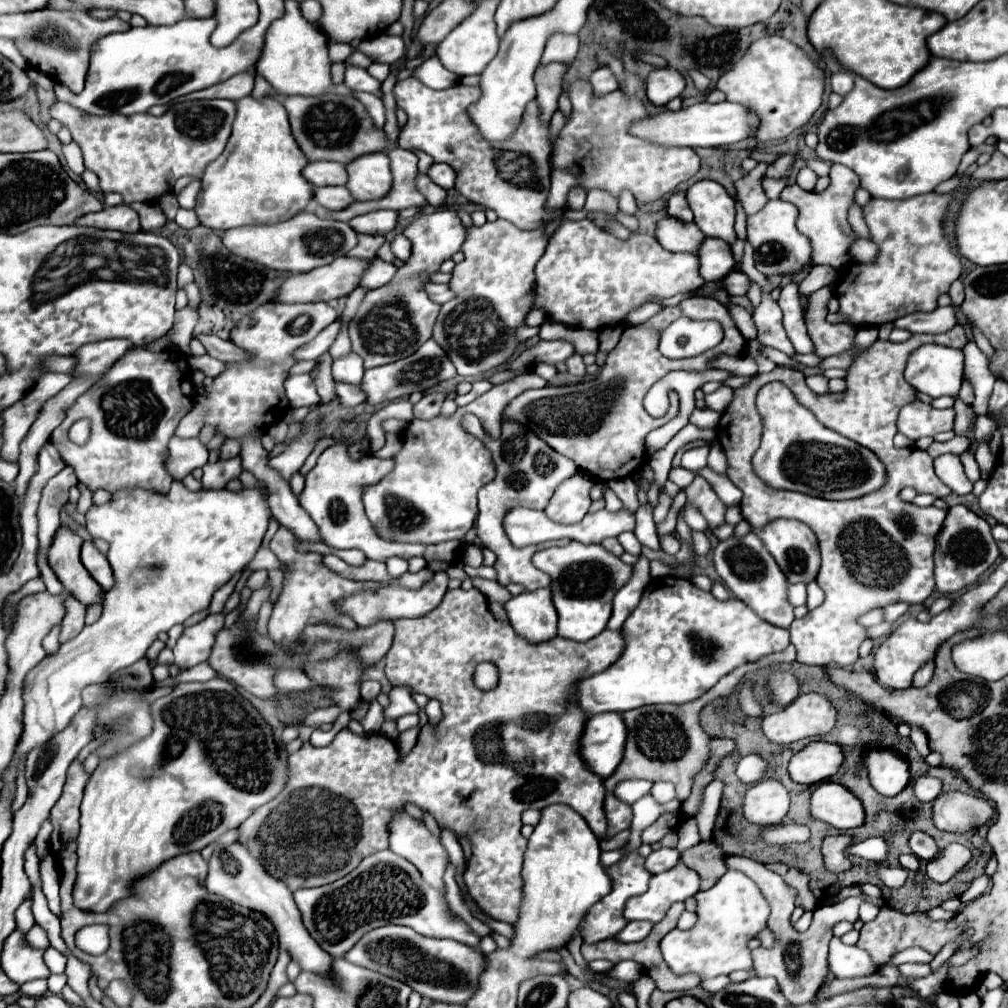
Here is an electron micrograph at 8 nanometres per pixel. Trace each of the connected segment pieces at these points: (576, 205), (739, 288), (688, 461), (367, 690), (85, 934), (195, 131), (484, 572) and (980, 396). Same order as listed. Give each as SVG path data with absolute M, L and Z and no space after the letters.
M576 186L568 192L568 204L574 208L574 210L580 210L584 206L584 200L586 200L586 190Z
M730 272L726 278L720 280L720 284L724 286L724 290L730 294L730 296L740 296L740 294L746 294L748 290L748 284L750 284L750 278L742 272Z
M698 446L698 448L690 448L684 452L682 456L682 466L696 472L700 468L706 466L706 458L708 458L708 446Z
M367 680L362 682L360 686L360 694L361 698L369 701L378 696L378 694L381 692L381 685L379 682Z
M92 924L84 926L76 934L76 946L82 948L86 954L102 954L108 950L108 926L106 924Z
M56 100L50 106L50 116L60 120L72 132L72 138L82 148L84 166L90 168L100 178L102 192L118 192L124 198L124 204L132 202L152 202L158 196L172 190L174 182L180 176L202 176L204 168L216 160L230 136L232 122L236 116L236 104L232 100L194 100L194 102L180 102L174 104L166 114L152 116L152 114L108 114L108 116L92 116L80 112L78 108Z
M464 566L464 572L474 578L474 576L482 576L482 578L489 580L497 580L497 572L492 566L480 566L480 568L470 568L470 566Z
M968 342L964 346L964 356L966 356L964 372L966 372L968 380L972 382L974 394L976 394L972 408L980 416L980 414L988 412L988 402L990 402L990 394L992 394L992 386L994 386L996 378L992 376L990 368L988 368L986 356L978 350L978 346L974 342Z

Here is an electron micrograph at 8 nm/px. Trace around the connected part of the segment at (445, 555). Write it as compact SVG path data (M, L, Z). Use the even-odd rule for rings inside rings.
M342 444L330 446L320 454L316 466L306 476L306 486L300 494L300 506L316 522L322 540L326 540L326 544L334 548L358 548L370 560L378 560L378 562L386 562L392 556L400 556L404 560L410 560L412 556L422 556L426 562L442 560L442 562L454 564L454 542L428 544L428 546L426 544L404 544L404 542L382 540L374 532L362 506L362 488L368 484L380 482L390 470L392 470L392 460L382 460L372 454L360 460L352 460L346 452L346 446Z

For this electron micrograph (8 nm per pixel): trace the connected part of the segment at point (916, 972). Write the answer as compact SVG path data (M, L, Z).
M912 962L912 964L902 964L902 966L898 966L898 970L900 970L906 978L922 978L922 976L932 974L930 964L918 964L918 962Z

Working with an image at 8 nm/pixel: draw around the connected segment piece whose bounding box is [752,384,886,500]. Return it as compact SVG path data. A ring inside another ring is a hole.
M768 384L758 392L756 400L760 416L764 416L766 434L754 454L754 472L766 486L774 490L802 492L828 500L860 498L884 484L886 470L874 452L822 426L816 416L800 406L790 390L782 384Z

